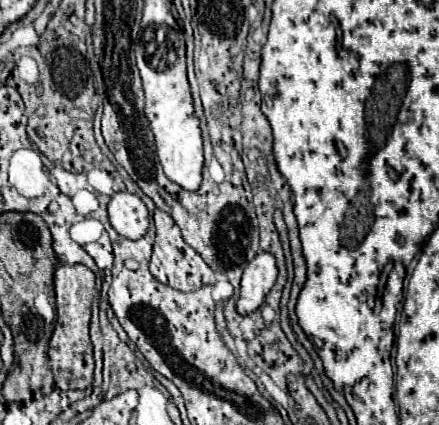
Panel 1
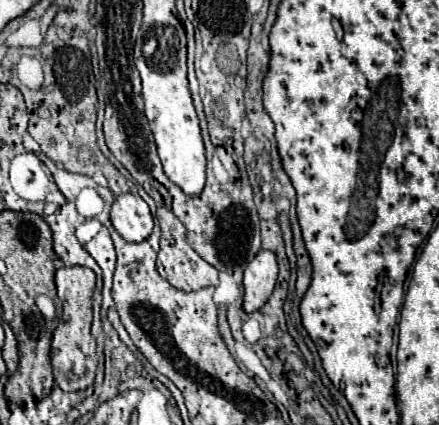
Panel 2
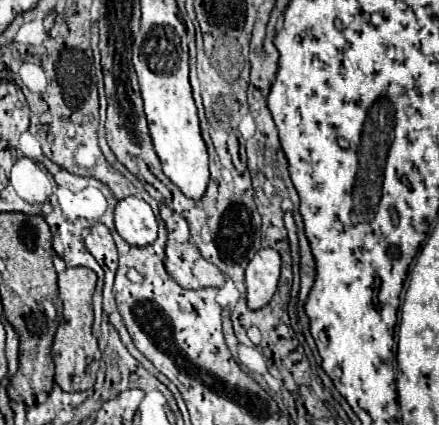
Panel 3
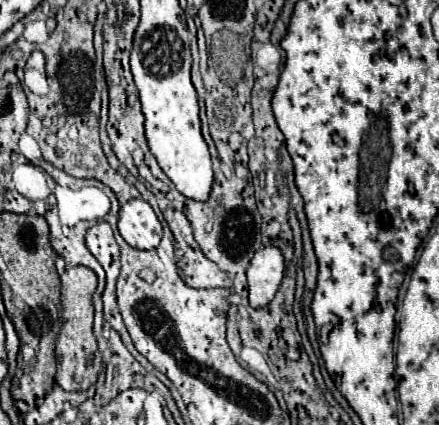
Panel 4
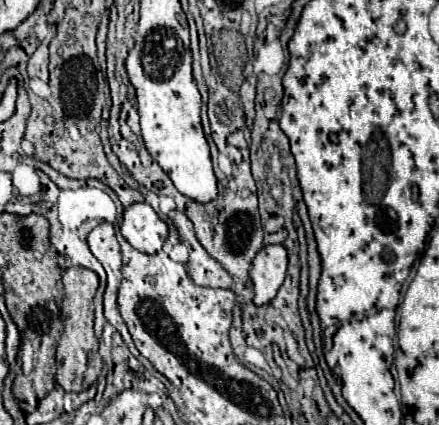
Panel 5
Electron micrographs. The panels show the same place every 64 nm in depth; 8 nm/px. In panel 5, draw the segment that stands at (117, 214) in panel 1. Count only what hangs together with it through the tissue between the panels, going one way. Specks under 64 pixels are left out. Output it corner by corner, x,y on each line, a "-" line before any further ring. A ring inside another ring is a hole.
148,202
132,204
124,210
120,232
136,250
144,254
156,254
162,250
168,238
168,226
152,210

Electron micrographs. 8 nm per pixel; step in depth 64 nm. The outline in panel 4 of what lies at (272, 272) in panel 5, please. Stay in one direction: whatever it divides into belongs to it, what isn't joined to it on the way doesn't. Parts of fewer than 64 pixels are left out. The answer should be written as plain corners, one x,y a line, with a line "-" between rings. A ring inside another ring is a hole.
266,246
260,248
248,268
248,292
250,292
250,306
260,308
266,306
284,276
284,256
280,248
276,246

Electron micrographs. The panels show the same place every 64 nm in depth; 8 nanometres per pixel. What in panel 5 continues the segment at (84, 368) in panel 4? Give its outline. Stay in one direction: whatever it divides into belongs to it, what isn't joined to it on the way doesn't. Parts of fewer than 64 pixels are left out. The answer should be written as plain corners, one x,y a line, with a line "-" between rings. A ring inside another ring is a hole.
74,266
62,272
62,282
64,282
64,300
62,300
62,318
64,318
64,332
58,342
56,350
56,382
66,390
66,392
82,392
88,390
100,370
102,370
102,358
98,354
98,338
94,336
94,294
98,290
98,274

